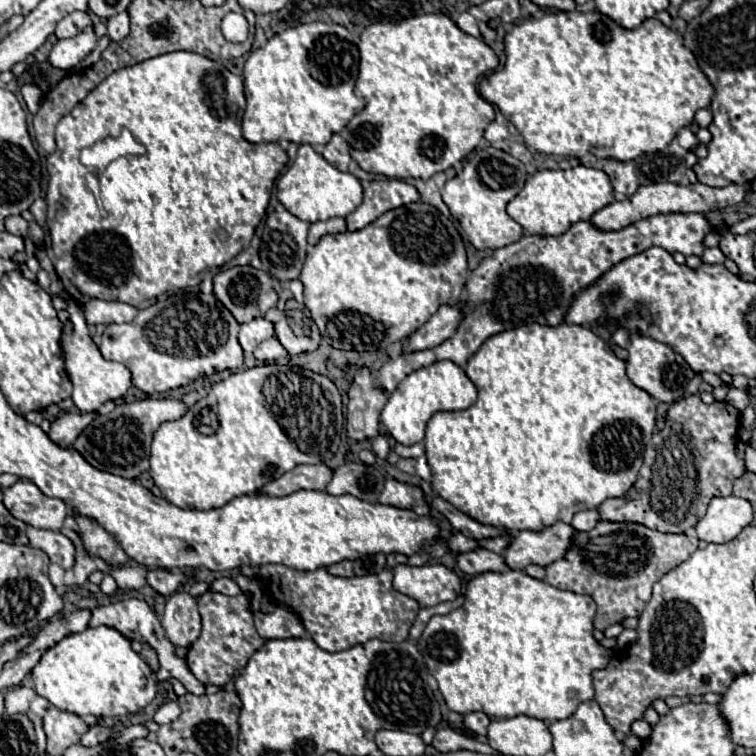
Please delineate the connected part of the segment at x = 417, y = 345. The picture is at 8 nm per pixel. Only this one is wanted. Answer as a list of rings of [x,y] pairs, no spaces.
[[[441,306],[437,314],[429,318],[409,340],[405,350],[407,352],[419,352],[419,350],[429,350],[445,342],[447,338],[453,336],[457,324],[461,320],[461,310],[451,308],[451,306]]]

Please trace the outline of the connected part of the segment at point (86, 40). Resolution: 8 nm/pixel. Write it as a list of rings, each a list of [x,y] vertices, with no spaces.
[[[91,28],[83,30],[81,34],[77,34],[75,38],[67,38],[67,40],[59,40],[51,54],[49,54],[49,62],[55,66],[55,68],[61,68],[61,70],[71,70],[75,68],[87,54],[91,54],[91,50],[95,48],[97,44],[97,38],[93,34]]]

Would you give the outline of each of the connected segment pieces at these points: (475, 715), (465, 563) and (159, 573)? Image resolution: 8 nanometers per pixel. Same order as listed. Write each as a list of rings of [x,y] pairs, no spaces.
[[[469,712],[469,714],[465,714],[463,724],[465,724],[465,728],[467,728],[471,734],[487,736],[487,728],[489,728],[491,720],[489,720],[487,714],[483,714],[483,712]]]
[[[477,548],[473,552],[459,554],[457,566],[469,576],[477,576],[481,572],[503,572],[507,568],[503,554],[495,554],[485,548]]]
[[[147,570],[147,584],[163,594],[163,596],[169,596],[173,594],[175,590],[187,583],[190,579],[193,578],[192,572],[185,572],[178,570],[177,572],[165,572],[165,570]]]

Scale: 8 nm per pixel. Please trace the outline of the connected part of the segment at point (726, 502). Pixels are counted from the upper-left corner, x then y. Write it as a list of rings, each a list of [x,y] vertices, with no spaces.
[[[737,496],[713,498],[707,514],[695,526],[695,534],[705,542],[729,542],[753,522],[753,508]]]

